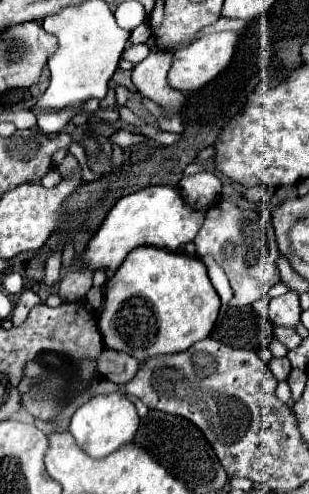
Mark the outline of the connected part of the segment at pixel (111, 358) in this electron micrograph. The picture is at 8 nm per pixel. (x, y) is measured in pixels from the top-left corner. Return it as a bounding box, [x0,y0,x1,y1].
[98,348,140,384]

